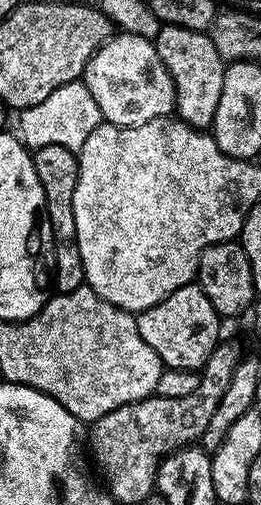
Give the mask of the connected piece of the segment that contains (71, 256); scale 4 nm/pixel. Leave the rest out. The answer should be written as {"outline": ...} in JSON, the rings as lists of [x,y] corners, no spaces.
{"outline":[[[46,145],[35,148],[32,160],[34,169],[38,169],[38,181],[46,193],[48,220],[52,226],[52,246],[54,248],[54,287],[59,294],[65,295],[74,289],[85,286],[82,257],[78,253],[78,241],[74,229],[74,185],[78,185],[77,152],[62,145]]]}

